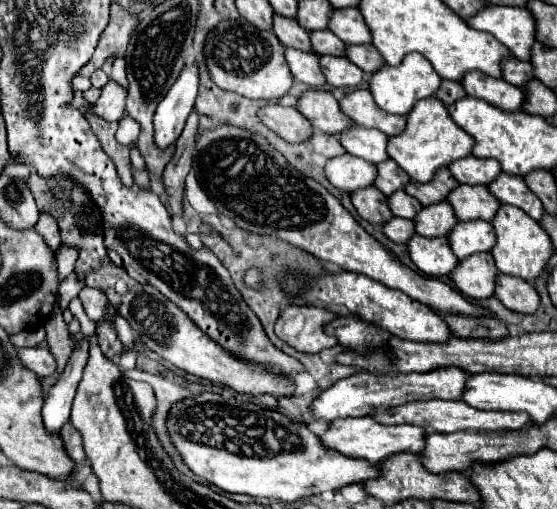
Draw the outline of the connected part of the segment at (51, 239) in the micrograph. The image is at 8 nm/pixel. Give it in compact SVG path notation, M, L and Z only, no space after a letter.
M39 216L39 222L35 224L35 232L43 236L43 240L47 242L47 246L53 248L53 252L57 252L57 248L61 246L59 228L57 228L57 224L49 216Z

